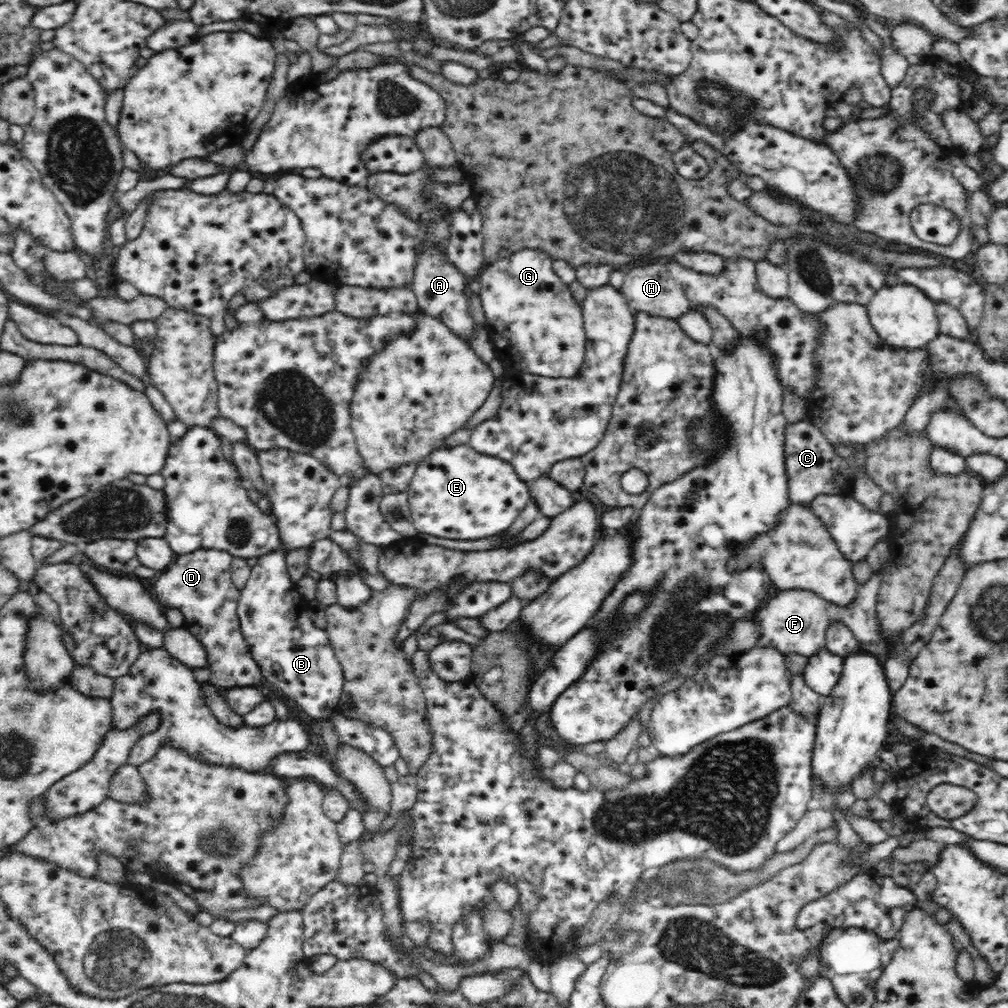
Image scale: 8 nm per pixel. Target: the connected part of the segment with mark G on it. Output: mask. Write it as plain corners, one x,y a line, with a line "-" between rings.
520,249
512,256
487,264
478,279
481,282
479,297
486,317
485,324
492,336
504,338
506,348
498,350
498,358
506,366
524,373
560,378
576,376
585,359
586,335
581,303
576,302
568,284
564,284
553,271
554,259
538,249

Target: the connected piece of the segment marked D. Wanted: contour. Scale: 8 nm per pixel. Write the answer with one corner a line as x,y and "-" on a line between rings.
198,548
196,552
176,556
154,584
156,600
165,609
178,608
184,616
183,628
196,636
206,649
206,667
211,670
210,684
222,688
252,687
261,682
260,667
252,658
241,634
237,604
240,589
230,579
233,557
222,549

